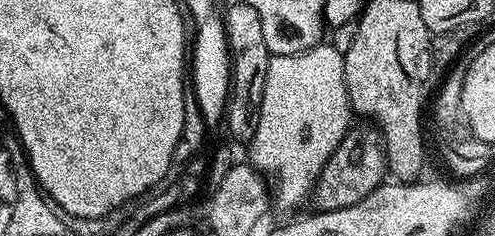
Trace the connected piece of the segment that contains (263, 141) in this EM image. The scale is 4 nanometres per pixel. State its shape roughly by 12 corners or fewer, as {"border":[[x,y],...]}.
{"border":[[344,56],[269,57],[251,165],[309,201],[354,111]]}

